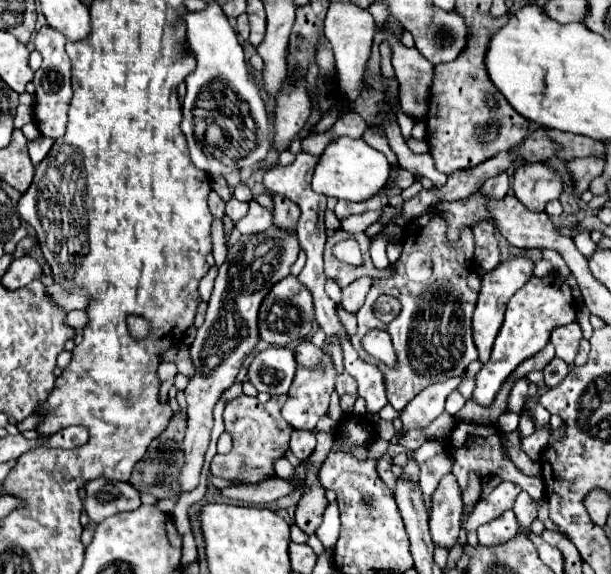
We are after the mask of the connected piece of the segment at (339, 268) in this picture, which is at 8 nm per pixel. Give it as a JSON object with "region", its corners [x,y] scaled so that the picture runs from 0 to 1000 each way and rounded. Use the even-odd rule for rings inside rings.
{"region":[[[553,399],[543,413],[537,413],[534,420],[534,434],[530,434],[530,469],[534,469],[534,479],[543,483],[560,503],[570,500],[573,493],[579,493],[583,486],[589,483],[612,483],[612,486],[622,486],[622,483],[635,483],[635,476],[642,476],[642,462],[619,472],[609,455],[606,455],[606,441],[602,441],[602,430],[606,430],[606,413],[599,406],[570,406],[563,399]],[[573,413],[583,413],[583,420],[589,423],[589,434],[592,434],[592,448],[596,448],[596,462],[592,465],[576,465],[576,462],[566,462],[560,455],[553,455],[547,444],[543,444],[543,427],[560,420],[560,416],[573,416]]]}

